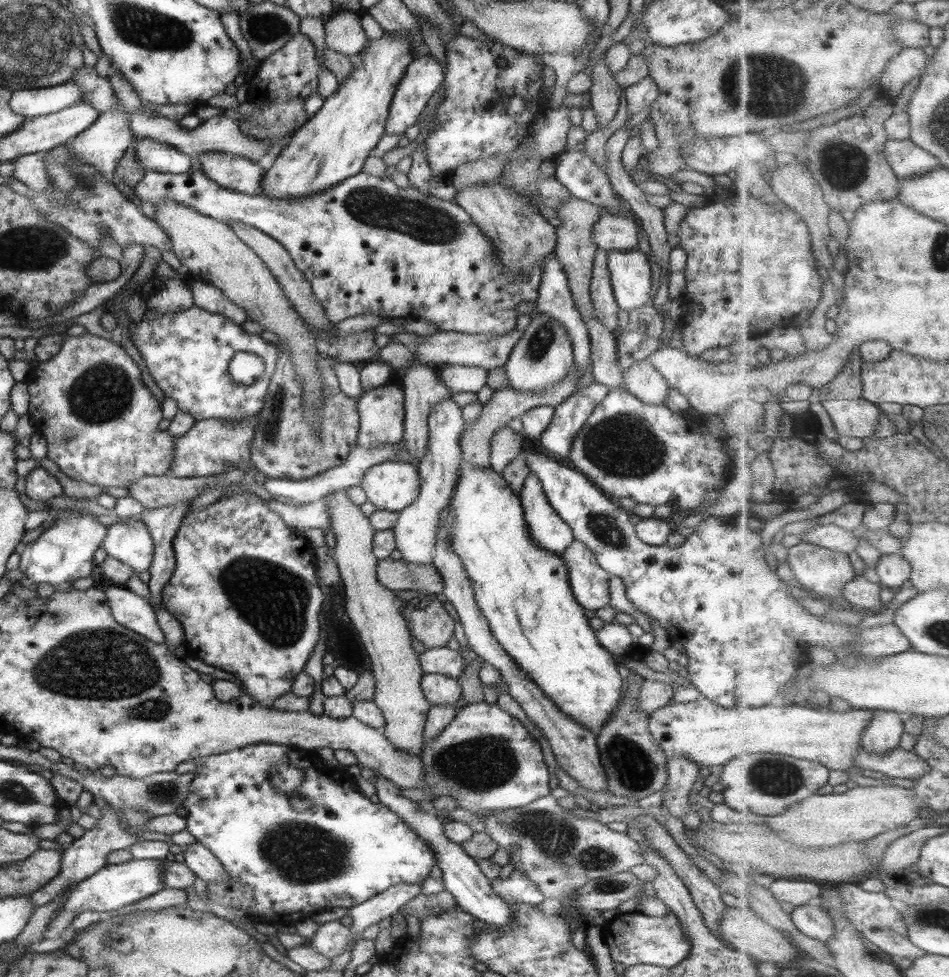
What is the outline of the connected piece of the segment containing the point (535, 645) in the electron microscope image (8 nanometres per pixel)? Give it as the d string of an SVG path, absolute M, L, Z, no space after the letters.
M463 464L449 504L451 512L444 520L449 530L451 547L461 558L468 573L478 608L490 626L492 636L500 643L516 667L524 671L552 702L580 727L598 733L608 723L621 702L625 679L620 676L616 660L598 642L590 627L585 609L576 602L564 559L560 554L540 548L529 535L521 498L516 495L502 474L491 467Z

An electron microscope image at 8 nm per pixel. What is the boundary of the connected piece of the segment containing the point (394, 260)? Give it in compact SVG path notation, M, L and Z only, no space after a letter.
M147 170L144 174L144 178L136 184L134 192L132 193L133 198L139 203L148 203L149 206L154 204L160 204L165 200L173 200L182 206L187 206L208 218L218 220L224 224L229 222L241 222L247 224L252 228L257 228L262 232L271 236L272 239L284 246L285 251L289 253L291 261L295 262L295 265L302 271L302 274L311 282L312 292L314 296L323 304L324 310L326 311L327 317L334 323L337 324L345 318L350 316L360 316L362 314L370 313L382 316L387 320L396 319L414 319L414 320L428 320L433 325L433 331L442 332L460 332L462 334L491 334L492 336L498 336L499 334L506 334L512 332L516 328L516 319L519 313L516 311L517 306L522 302L537 301L538 287L540 284L540 277L542 272L542 266L544 266L545 259L542 259L531 268L529 274L513 274L511 270L507 270L501 262L498 261L496 253L494 253L494 245L490 243L490 239L482 234L480 228L472 222L471 216L455 202L448 202L447 200L440 200L436 196L432 196L427 192L422 192L416 188L399 188L394 182L388 177L379 178L360 172L357 176L352 176L348 180L340 181L340 184L324 190L324 192L318 192L307 197L300 197L299 199L277 199L272 197L266 197L264 195L248 196L228 190L228 188L222 188L218 186L214 180L210 180L204 172L191 172L187 174L162 174L162 172L154 172Z

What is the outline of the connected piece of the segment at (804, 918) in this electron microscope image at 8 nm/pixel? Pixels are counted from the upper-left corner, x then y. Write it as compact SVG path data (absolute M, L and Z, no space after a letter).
M820 902L797 907L792 916L796 926L804 934L826 943L835 939L838 929L834 917L826 907L820 905Z

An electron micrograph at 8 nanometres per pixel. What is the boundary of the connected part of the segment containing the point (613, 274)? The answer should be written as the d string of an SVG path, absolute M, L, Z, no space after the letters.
M608 251L607 266L616 302L622 310L632 310L650 300L652 274L648 256L634 251Z

